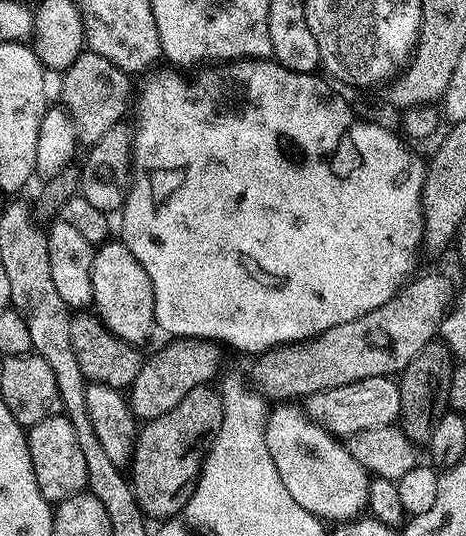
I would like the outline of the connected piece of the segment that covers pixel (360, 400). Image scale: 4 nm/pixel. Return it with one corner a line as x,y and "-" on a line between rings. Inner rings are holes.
374,377
314,393
306,398
305,408
318,425
323,425
336,437
346,439
363,431
396,424
400,420
401,395
398,384
392,378

